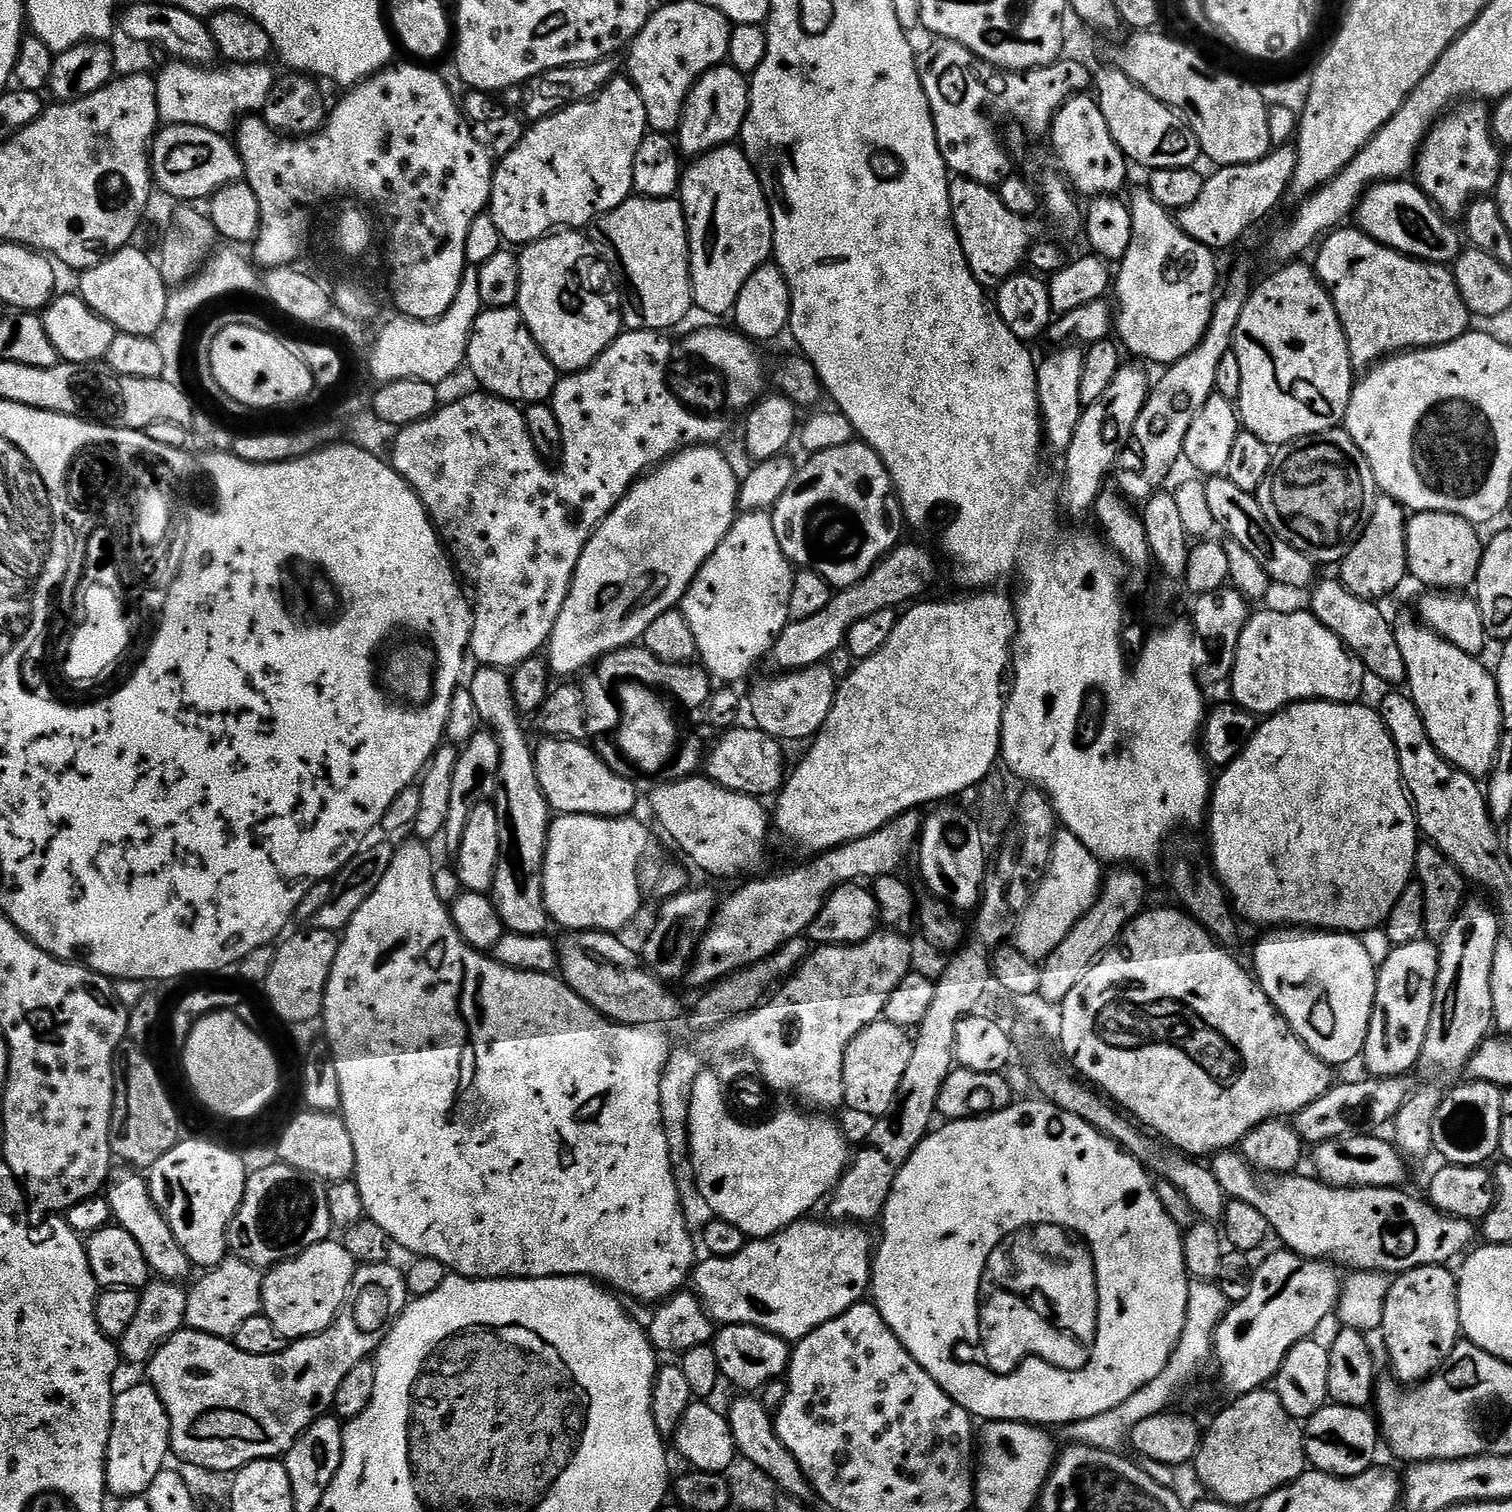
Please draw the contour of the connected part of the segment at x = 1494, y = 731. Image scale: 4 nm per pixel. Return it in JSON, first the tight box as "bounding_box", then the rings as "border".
{"bounding_box":[1394,616,1504,778],"border":[[[1404,616],[1394,624],[1396,637],[1398,638],[1398,650],[1402,650],[1402,662],[1406,662],[1406,670],[1408,671],[1408,679],[1406,681],[1407,691],[1412,697],[1412,701],[1418,706],[1418,714],[1422,714],[1422,722],[1428,731],[1430,742],[1441,752],[1445,760],[1448,760],[1455,766],[1460,768],[1468,776],[1477,778],[1488,778],[1492,775],[1493,768],[1496,767],[1496,756],[1500,752],[1500,738],[1504,727],[1504,715],[1500,712],[1500,695],[1498,694],[1498,686],[1496,685],[1495,675],[1483,664],[1483,659],[1470,655],[1466,650],[1458,650],[1449,640],[1443,640],[1440,635],[1433,632],[1431,628],[1425,626],[1419,619]]]}

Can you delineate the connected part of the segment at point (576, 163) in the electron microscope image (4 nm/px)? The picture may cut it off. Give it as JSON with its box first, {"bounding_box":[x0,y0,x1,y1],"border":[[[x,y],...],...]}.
{"bounding_box":[490,78,648,246],"border":[[[614,78],[592,99],[561,107],[559,110],[553,111],[552,115],[535,121],[525,131],[522,142],[518,142],[518,146],[514,146],[514,150],[510,150],[510,154],[499,157],[492,173],[490,215],[494,218],[494,226],[498,226],[501,241],[508,243],[509,240],[512,244],[527,246],[536,240],[543,240],[545,236],[555,233],[557,230],[584,230],[595,221],[597,216],[622,206],[622,202],[626,202],[633,195],[634,154],[638,154],[638,146],[642,146],[642,138],[648,131],[646,106],[642,106],[642,94],[638,94],[638,90],[634,87],[632,81],[627,78]]]}

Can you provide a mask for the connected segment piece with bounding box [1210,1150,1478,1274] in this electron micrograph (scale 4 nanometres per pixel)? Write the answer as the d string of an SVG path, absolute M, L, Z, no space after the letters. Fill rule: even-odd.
M1236 1150L1215 1153L1211 1157L1210 1167L1225 1196L1254 1206L1254 1210L1266 1218L1274 1236L1284 1243L1281 1245L1287 1251L1305 1256L1308 1260L1323 1260L1336 1266L1345 1264L1348 1270L1357 1272L1399 1274L1431 1264L1451 1265L1455 1256L1463 1257L1473 1247L1472 1239L1478 1236L1478 1228L1473 1221L1439 1212L1427 1199L1419 1200L1408 1192L1400 1192L1404 1190L1399 1187L1338 1188L1335 1184L1326 1184L1319 1178L1300 1176L1301 1174L1261 1178L1256 1169L1251 1168L1246 1158Z

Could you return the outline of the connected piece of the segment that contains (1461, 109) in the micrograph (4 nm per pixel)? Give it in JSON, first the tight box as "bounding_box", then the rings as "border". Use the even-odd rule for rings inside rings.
{"bounding_box":[1414,102,1502,218],"border":[[[1461,102],[1439,117],[1425,136],[1416,154],[1414,180],[1442,215],[1460,218],[1473,200],[1495,193],[1501,171],[1502,148],[1492,137],[1489,109],[1480,102]]]}

